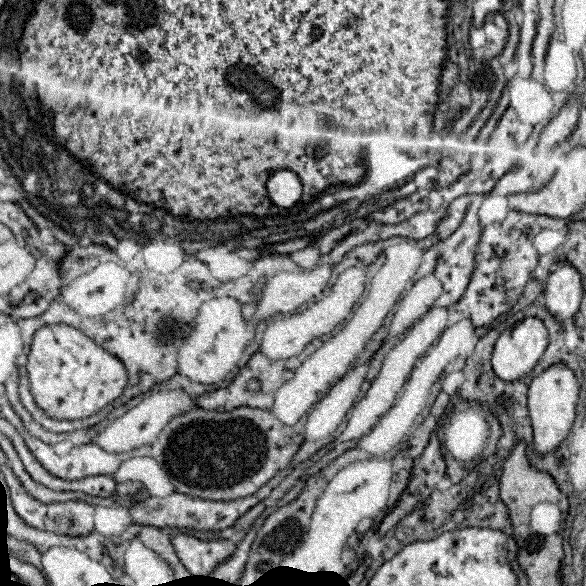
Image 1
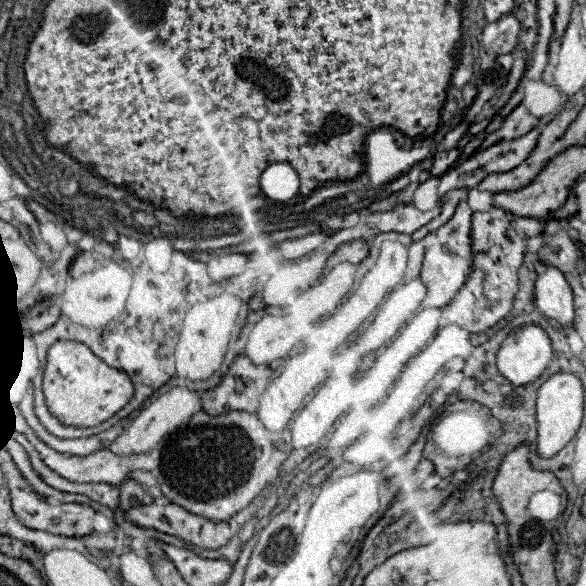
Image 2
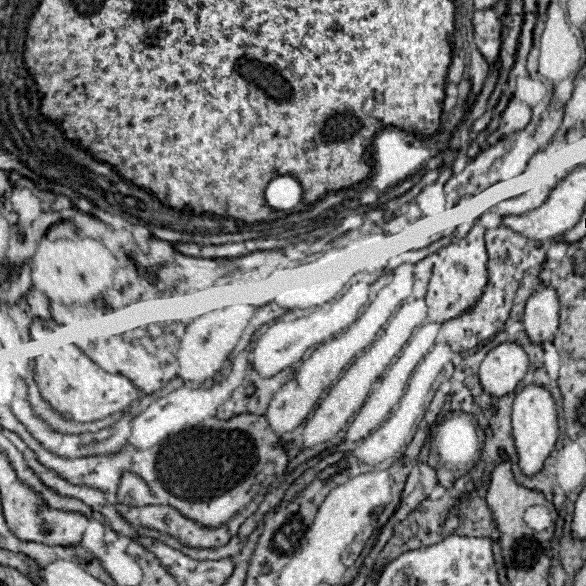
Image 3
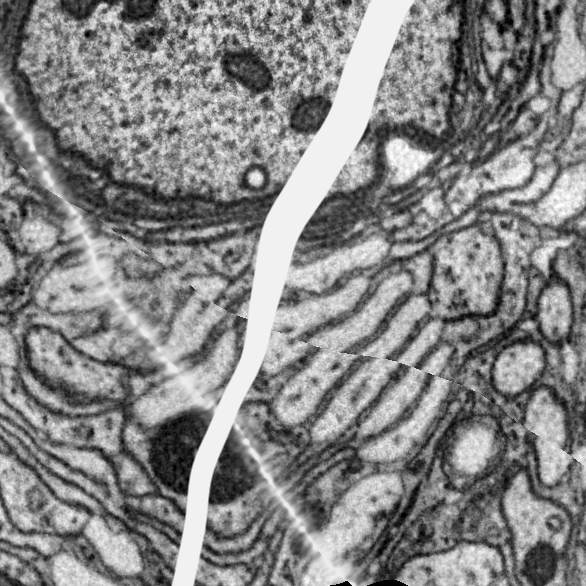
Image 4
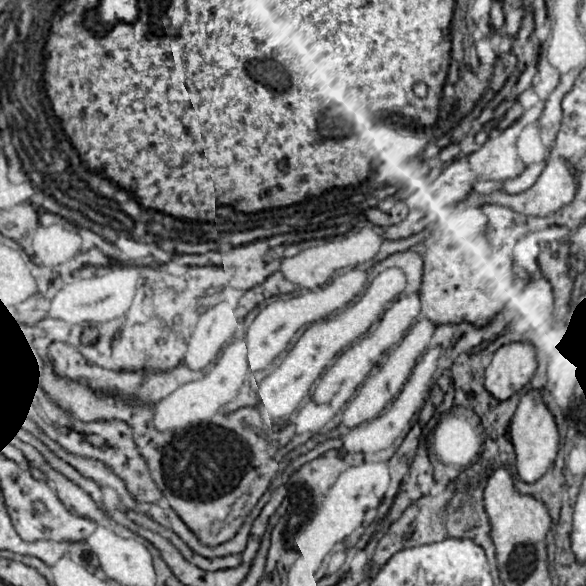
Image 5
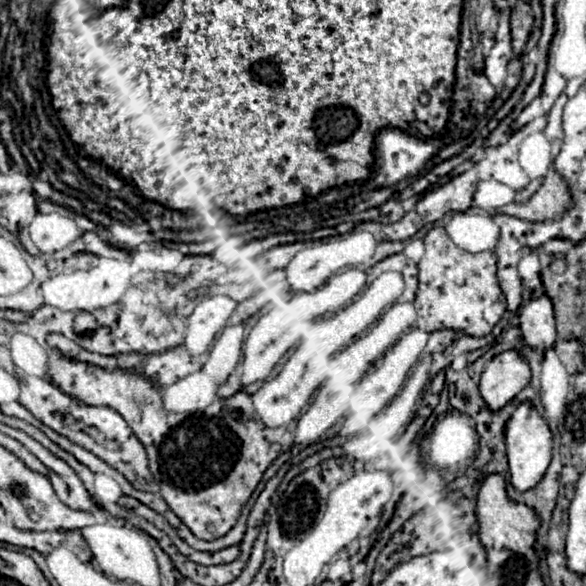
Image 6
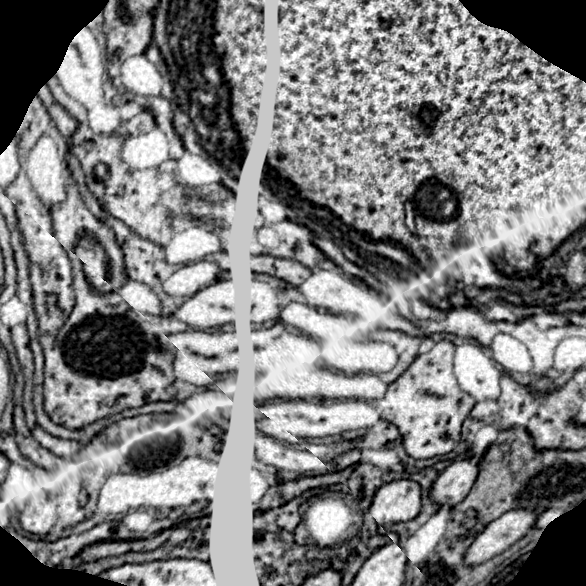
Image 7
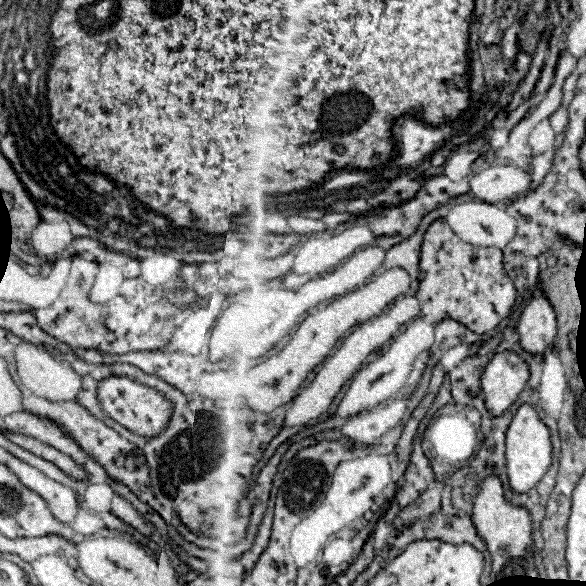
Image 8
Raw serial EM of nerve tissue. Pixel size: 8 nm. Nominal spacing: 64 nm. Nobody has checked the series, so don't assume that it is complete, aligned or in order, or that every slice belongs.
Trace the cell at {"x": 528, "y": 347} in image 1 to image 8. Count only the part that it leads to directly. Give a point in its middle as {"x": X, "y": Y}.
{"x": 503, "y": 382}

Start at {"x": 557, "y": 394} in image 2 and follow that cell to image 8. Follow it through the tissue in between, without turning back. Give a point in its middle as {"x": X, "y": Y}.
{"x": 529, "y": 454}

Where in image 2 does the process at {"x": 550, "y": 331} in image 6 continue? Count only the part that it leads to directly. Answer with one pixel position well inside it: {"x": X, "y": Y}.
{"x": 554, "y": 301}

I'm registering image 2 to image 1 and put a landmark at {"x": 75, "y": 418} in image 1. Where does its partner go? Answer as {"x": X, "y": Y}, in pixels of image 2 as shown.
{"x": 81, "y": 429}

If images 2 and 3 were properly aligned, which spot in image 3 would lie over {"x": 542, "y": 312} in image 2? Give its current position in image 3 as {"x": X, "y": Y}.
{"x": 529, "y": 322}

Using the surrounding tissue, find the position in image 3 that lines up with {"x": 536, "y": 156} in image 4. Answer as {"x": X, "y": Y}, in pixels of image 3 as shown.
{"x": 527, "y": 154}

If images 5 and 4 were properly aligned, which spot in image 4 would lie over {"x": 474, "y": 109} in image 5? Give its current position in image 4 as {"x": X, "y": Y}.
{"x": 484, "y": 120}

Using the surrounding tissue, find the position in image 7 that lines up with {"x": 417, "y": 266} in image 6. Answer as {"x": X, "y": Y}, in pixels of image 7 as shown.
{"x": 417, "y": 359}

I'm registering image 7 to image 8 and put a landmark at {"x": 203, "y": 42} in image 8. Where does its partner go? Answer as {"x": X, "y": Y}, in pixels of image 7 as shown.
{"x": 413, "y": 35}

